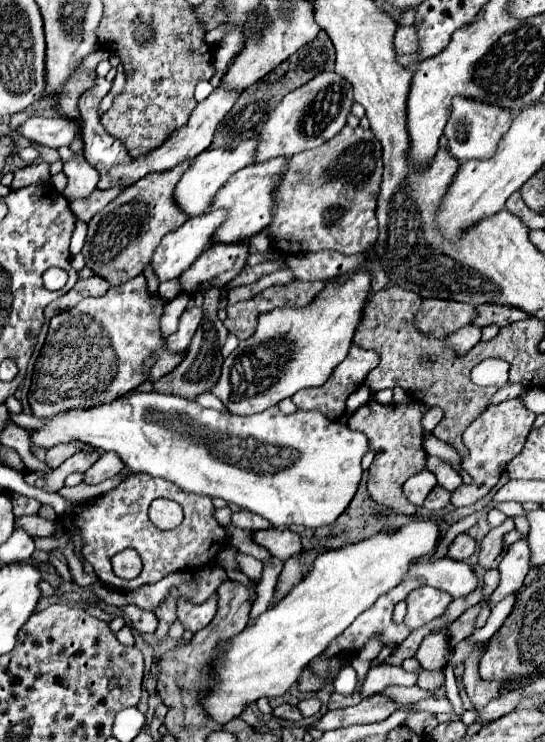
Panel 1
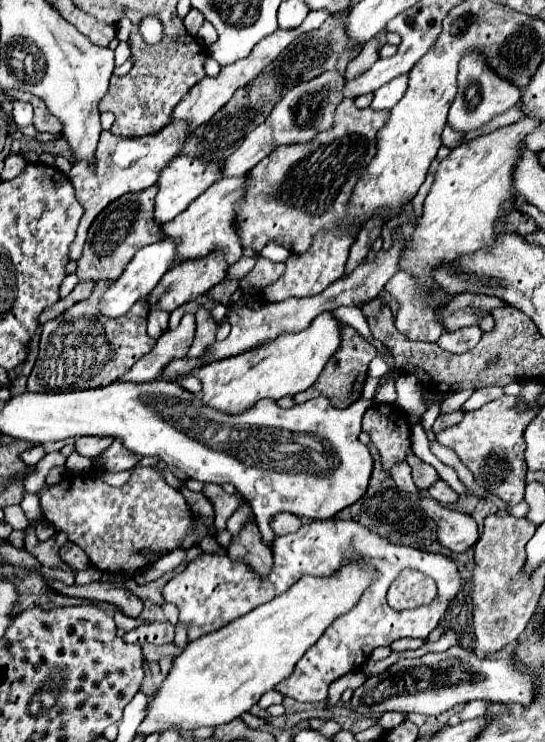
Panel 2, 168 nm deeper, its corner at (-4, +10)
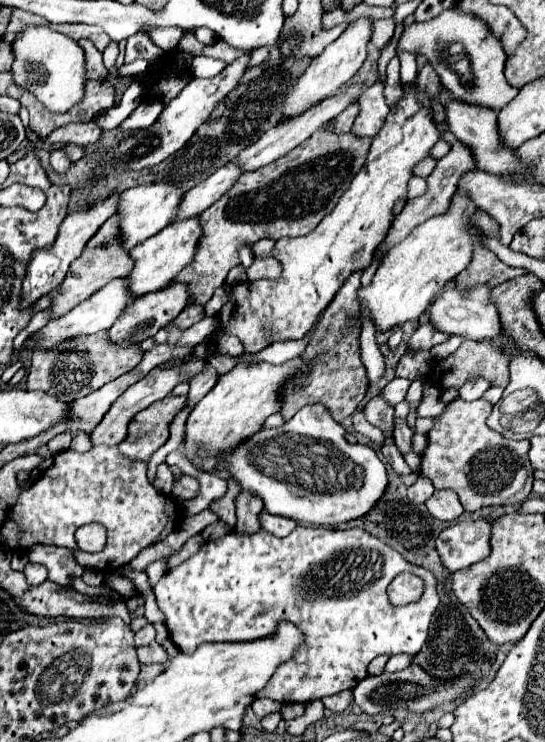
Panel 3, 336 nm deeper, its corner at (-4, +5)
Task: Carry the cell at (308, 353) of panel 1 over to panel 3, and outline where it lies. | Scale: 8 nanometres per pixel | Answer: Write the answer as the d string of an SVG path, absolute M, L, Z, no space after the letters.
M292 359L282 365L272 365L266 361L258 361L254 365L236 365L232 371L222 375L216 387L190 411L184 431L184 447L186 459L200 471L212 473L220 465L220 457L232 453L240 441L246 441L260 429L264 419L272 413L278 413L280 399L278 391L286 377L304 369L304 361Z

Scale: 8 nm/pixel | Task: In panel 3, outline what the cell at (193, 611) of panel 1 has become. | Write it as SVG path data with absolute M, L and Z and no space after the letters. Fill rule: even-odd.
M298 525L288 537L284 539L278 539L276 535L272 533L266 533L266 531L256 531L256 533L250 533L250 535L238 535L236 531L230 531L228 535L216 539L216 541L204 541L202 547L198 549L198 553L194 553L192 557L188 557L182 565L174 567L172 571L168 571L154 587L154 595L156 595L156 603L160 607L160 611L166 615L166 629L168 629L168 635L172 639L172 643L182 651L182 653L192 653L198 645L202 643L208 643L208 641L228 641L228 643L240 643L240 641L232 641L232 637L236 637L236 633L240 633L240 629L252 629L252 633L260 633L260 625L278 625L280 621L290 621L294 623L296 627L300 627L300 631L304 633L304 641L302 645L294 651L292 659L284 665L278 665L278 669L274 671L274 677L270 677L270 681L266 683L266 687L262 691L256 693L256 697L268 697L272 701L278 701L278 703L308 703L308 701L314 701L314 699L322 699L322 697L328 697L328 695L336 695L344 689L354 689L356 683L360 679L364 679L366 675L366 667L368 663L378 657L378 655L398 655L398 653L406 653L406 655L416 655L426 637L428 637L428 627L430 627L430 617L432 613L436 611L440 599L438 599L438 593L436 593L436 579L430 571L422 569L422 567L416 567L416 565L410 565L398 551L390 549L384 541L372 537L370 533L366 533L364 529L328 529L328 527L302 527ZM398 573L412 573L412 575L418 575L424 583L426 583L426 589L420 597L420 601L416 603L408 603L404 607L394 607L388 599L388 585L392 583L392 579L398 575Z

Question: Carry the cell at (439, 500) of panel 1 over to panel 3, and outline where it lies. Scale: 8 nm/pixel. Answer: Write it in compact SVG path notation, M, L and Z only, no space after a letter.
M448 489L434 491L434 495L426 501L426 507L432 513L432 517L440 521L454 521L464 513L462 503L458 501L458 495Z

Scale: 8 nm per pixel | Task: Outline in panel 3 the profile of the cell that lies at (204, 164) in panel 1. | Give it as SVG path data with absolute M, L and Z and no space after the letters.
M156 183L156 185L138 185L134 189L128 189L120 195L118 201L118 229L120 229L120 241L124 245L124 249L132 249L138 243L146 241L148 237L156 235L158 231L162 231L166 225L170 225L172 217L176 215L176 205L180 203L180 197L184 193L180 189L176 189L174 185L164 185L164 183Z

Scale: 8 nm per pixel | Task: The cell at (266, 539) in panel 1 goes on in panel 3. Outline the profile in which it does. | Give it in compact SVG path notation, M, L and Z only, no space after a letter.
M262 511L260 513L260 527L264 531L276 535L276 537L286 537L296 527L296 521L288 519L288 517L280 517L280 515L270 515L268 511Z

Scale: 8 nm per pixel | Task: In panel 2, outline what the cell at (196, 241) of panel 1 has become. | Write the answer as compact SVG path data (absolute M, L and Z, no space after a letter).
M168 238L140 248L140 252L136 252L132 262L124 270L124 274L102 296L100 312L104 312L104 316L124 316L124 312L128 312L136 300L146 298L152 292L152 288L162 280L162 276L176 262L176 248L178 248L178 240L168 240Z

